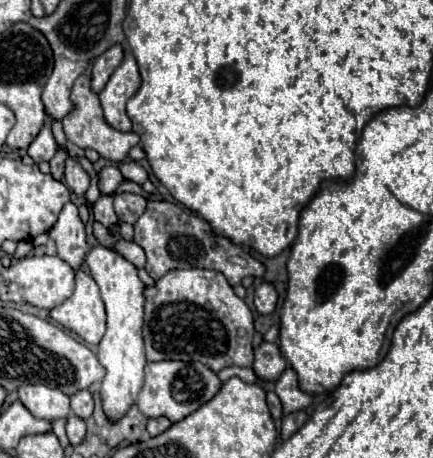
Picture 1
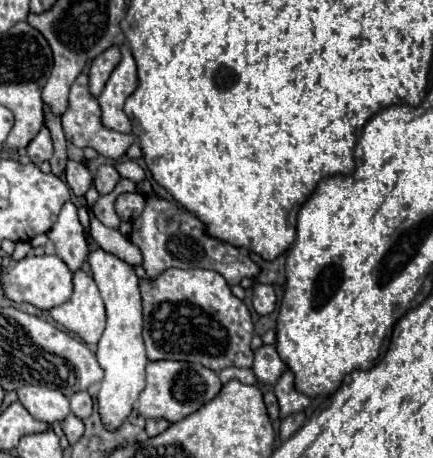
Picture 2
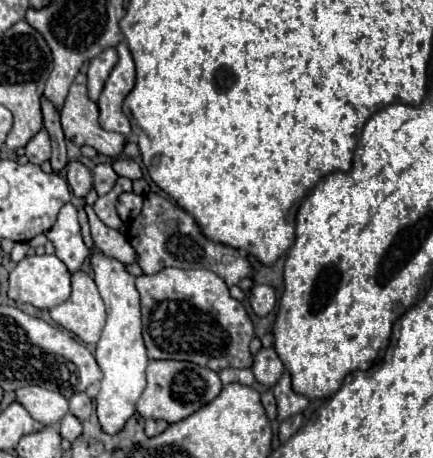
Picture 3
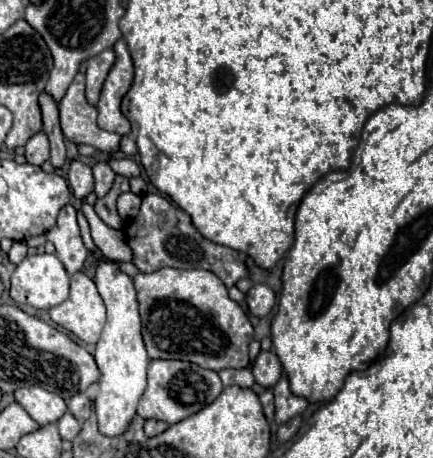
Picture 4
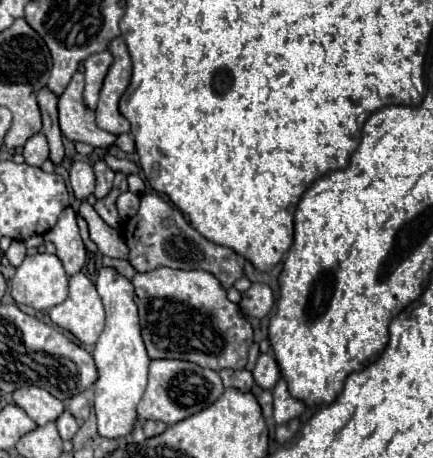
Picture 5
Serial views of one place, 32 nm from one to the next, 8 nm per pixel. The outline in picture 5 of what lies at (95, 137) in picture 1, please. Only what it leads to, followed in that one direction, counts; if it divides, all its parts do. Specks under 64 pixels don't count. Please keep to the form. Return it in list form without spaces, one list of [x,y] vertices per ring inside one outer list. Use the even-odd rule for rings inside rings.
[[[76,72],[58,98],[58,118],[62,134],[72,142],[86,142],[94,148],[110,148],[116,140],[114,134],[104,132],[94,122],[94,112],[82,102],[84,74]]]

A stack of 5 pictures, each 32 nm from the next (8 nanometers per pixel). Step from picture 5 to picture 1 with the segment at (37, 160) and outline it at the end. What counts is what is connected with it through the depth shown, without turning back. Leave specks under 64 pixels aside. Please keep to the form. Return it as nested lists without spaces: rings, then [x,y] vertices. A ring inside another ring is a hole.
[[[44,124],[44,128],[40,130],[40,134],[32,140],[32,144],[28,146],[28,154],[30,154],[30,158],[36,162],[36,164],[40,164],[40,162],[48,162],[52,156],[54,156],[54,152],[56,152],[56,140],[54,140],[54,136],[52,136],[52,130],[50,130],[50,124]]]

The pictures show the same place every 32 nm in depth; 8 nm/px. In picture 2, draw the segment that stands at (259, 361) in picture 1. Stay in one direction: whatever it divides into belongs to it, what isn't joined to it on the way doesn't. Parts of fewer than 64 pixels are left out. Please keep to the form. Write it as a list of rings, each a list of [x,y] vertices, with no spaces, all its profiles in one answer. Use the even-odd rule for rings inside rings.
[[[262,346],[254,352],[254,366],[252,366],[258,382],[262,384],[276,384],[276,380],[286,370],[286,364],[280,360],[274,346]]]

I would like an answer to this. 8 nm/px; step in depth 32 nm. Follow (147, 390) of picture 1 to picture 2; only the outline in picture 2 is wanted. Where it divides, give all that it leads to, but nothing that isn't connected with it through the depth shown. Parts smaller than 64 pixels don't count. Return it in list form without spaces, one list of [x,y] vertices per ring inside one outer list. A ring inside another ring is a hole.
[[[158,360],[146,366],[146,388],[142,390],[136,410],[144,418],[164,418],[168,422],[180,422],[182,418],[196,412],[200,406],[210,402],[222,388],[220,378],[210,368],[192,362]]]

